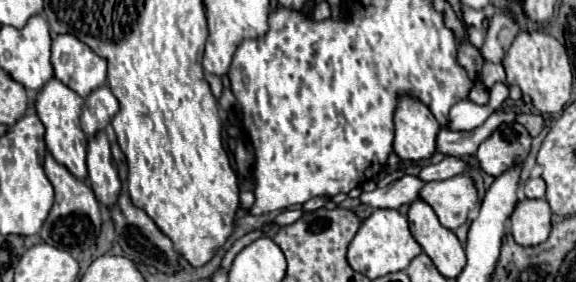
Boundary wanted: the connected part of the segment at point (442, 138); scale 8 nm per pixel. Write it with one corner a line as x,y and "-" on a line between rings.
495,110
479,128
469,130
469,132
457,132
443,128
437,136
437,152
449,154
449,156
465,156
465,154
475,154
479,144
483,144
503,122
514,122
516,115
513,113

